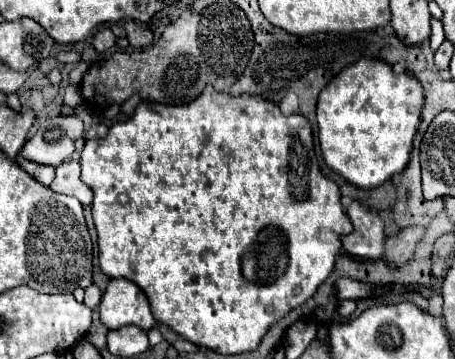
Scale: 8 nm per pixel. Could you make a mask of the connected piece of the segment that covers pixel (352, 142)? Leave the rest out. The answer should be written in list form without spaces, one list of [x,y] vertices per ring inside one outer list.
[[[361,59],[345,67],[321,93],[317,103],[319,145],[327,167],[339,173],[345,181],[361,189],[373,189],[389,181],[395,173],[401,173],[409,161],[413,147],[413,135],[417,131],[423,107],[423,87],[409,75],[393,75],[391,65],[379,59]]]

